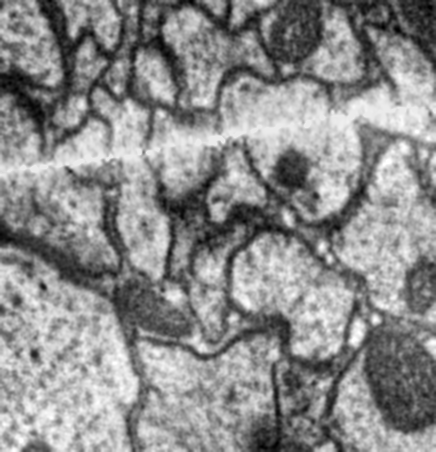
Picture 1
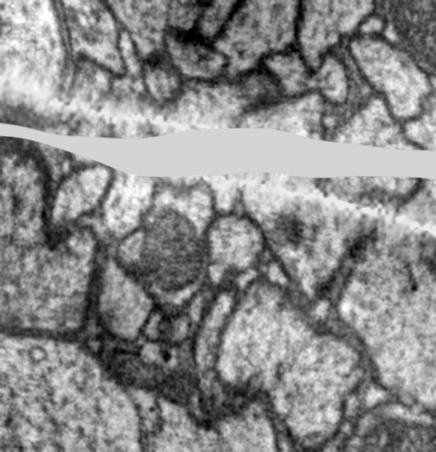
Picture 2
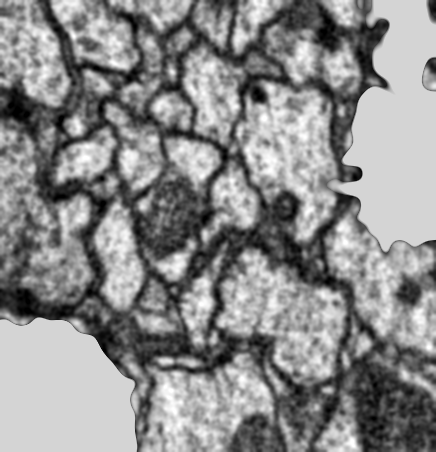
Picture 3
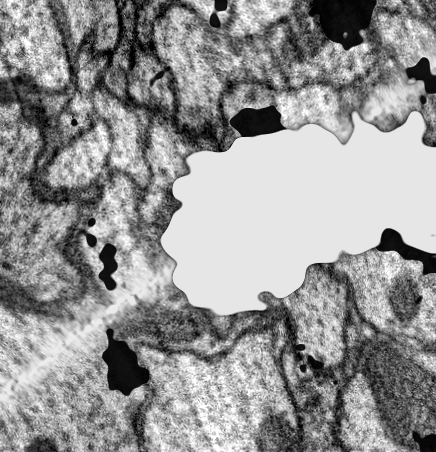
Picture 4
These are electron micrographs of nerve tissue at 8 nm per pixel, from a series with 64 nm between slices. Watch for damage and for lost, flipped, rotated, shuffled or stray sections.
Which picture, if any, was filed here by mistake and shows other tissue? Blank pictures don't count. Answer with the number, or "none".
none

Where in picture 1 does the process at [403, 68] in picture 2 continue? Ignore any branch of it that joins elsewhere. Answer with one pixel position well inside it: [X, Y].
[413, 75]

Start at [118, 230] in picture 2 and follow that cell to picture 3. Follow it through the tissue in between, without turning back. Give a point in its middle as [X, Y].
[140, 163]

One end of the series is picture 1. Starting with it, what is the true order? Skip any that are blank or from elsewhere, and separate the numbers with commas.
1, 4, 3, 2

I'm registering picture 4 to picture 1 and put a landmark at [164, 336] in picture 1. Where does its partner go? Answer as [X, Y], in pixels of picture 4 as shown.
[168, 337]

